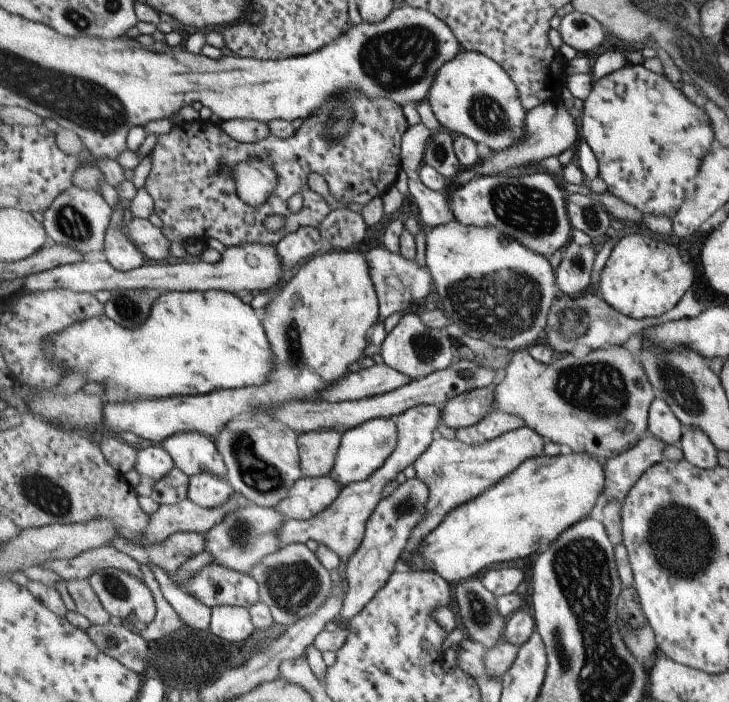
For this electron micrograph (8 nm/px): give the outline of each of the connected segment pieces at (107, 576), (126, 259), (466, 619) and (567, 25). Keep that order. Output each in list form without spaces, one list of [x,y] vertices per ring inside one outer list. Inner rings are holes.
[[[107,567],[94,572],[90,575],[89,580],[95,592],[99,595],[103,606],[115,621],[122,619],[125,621],[133,620],[137,624],[143,622],[148,625],[154,622],[158,614],[158,605],[156,604],[154,592],[143,579],[138,579],[123,569]]]
[[[117,202],[111,216],[110,228],[105,232],[105,248],[100,257],[120,271],[129,271],[145,264],[142,250],[127,234],[128,212]]]
[[[471,577],[461,583],[457,583],[454,594],[456,595],[460,621],[463,624],[469,624],[467,635],[471,636],[473,641],[484,644],[487,649],[492,649],[504,639],[503,634],[509,618],[501,614],[497,604],[498,597],[484,585],[482,579]]]
[[[575,10],[567,13],[561,19],[558,31],[563,42],[576,48],[579,52],[593,52],[607,38],[604,26],[589,13]]]

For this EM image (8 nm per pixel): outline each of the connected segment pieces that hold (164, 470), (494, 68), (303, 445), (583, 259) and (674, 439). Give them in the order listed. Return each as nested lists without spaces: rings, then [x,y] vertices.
[[[154,444],[140,449],[136,466],[137,472],[141,474],[139,494],[149,492],[149,490],[153,492],[156,484],[161,479],[165,479],[175,467],[174,458],[163,446]]]
[[[462,50],[453,60],[450,60],[449,63],[444,64],[436,76],[435,82],[431,87],[430,94],[427,98],[427,101],[430,103],[430,106],[438,119],[438,122],[445,128],[447,128],[451,133],[455,135],[465,135],[469,138],[472,138],[476,143],[484,142],[487,146],[493,151],[505,151],[506,148],[513,147],[515,143],[518,143],[518,140],[521,140],[526,135],[526,118],[529,112],[527,112],[525,105],[522,103],[521,94],[518,91],[518,86],[515,84],[510,73],[506,71],[498,63],[498,61],[493,60],[490,56],[487,56],[485,53],[479,51],[467,51]]]
[[[335,429],[301,434],[298,445],[305,477],[324,477],[332,472],[343,437],[344,432]]]
[[[571,243],[564,249],[564,257],[557,268],[557,284],[560,293],[577,297],[581,290],[589,288],[593,278],[595,264],[595,248],[589,244]]]
[[[654,400],[650,408],[650,429],[653,435],[667,444],[678,446],[682,439],[683,425],[664,400]]]

